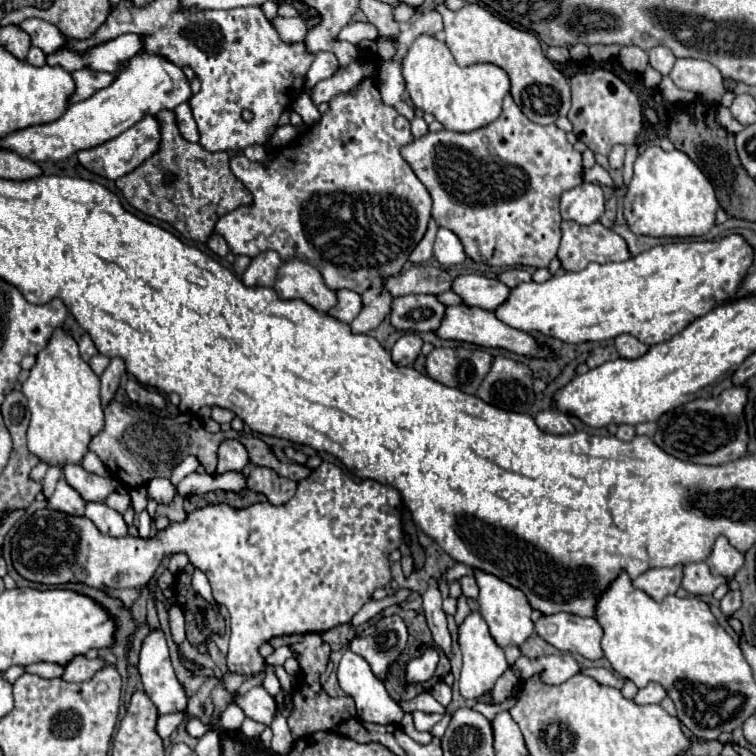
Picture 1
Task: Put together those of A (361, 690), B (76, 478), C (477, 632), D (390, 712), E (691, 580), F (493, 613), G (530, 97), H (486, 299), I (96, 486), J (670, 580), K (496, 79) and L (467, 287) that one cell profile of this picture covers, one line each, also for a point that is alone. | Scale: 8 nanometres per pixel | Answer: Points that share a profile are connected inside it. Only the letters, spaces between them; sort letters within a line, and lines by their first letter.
A D
B I
C
E
F
G
H L
J
K

